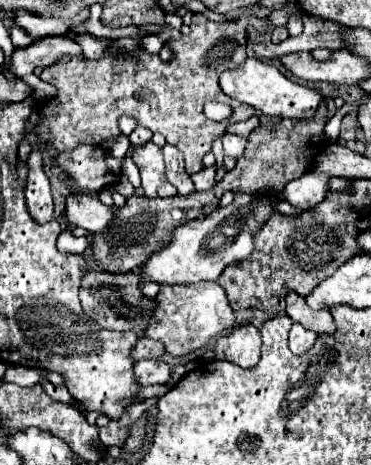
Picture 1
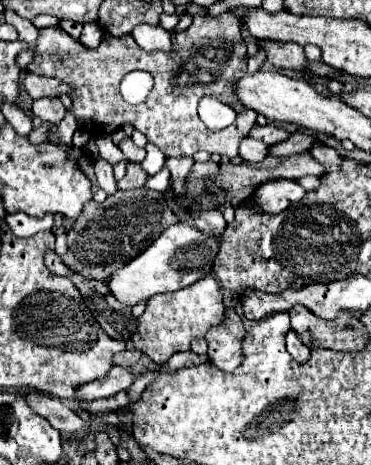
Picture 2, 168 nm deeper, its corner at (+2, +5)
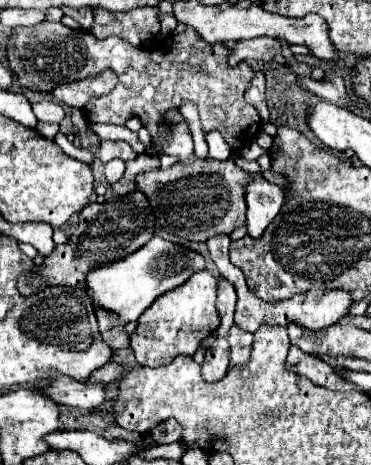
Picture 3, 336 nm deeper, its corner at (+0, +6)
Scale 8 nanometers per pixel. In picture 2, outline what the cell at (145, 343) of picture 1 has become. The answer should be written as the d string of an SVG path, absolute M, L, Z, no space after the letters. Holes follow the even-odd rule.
M126 349L126 351L120 351L114 355L114 363L116 365L136 365L142 357L142 351L138 349Z

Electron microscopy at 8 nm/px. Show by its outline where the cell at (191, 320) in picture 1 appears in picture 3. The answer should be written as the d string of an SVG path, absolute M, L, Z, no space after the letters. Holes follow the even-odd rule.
M200 270L190 276L182 286L156 298L152 308L138 318L136 332L130 338L136 362L140 366L158 368L170 364L178 354L194 356L200 342L220 326L216 310L216 278L208 270Z

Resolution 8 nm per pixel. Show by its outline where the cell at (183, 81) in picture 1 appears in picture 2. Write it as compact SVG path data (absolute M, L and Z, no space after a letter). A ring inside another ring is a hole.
M234 13L220 17L196 15L192 25L176 35L174 47L182 55L180 63L174 63L166 53L144 51L130 35L104 35L98 49L86 49L62 29L48 27L40 29L36 59L28 65L28 71L68 83L72 87L70 113L76 117L78 125L92 135L112 135L124 123L132 123L134 129L156 143L166 157L192 157L196 151L218 153L230 159L236 157L240 139L244 139L256 123L256 111L244 107L238 97L234 97L234 81L246 71L248 59L238 17ZM136 69L152 73L154 89L144 103L130 105L122 99L118 87L122 77ZM204 95L218 97L234 107L238 113L236 123L222 131L210 131L196 113L196 105Z

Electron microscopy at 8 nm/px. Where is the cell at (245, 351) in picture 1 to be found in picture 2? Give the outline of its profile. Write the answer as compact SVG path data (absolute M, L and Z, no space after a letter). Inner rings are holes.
M226 311L226 317L218 329L206 333L208 357L222 371L234 371L242 363L242 339L244 339L242 319L234 311Z

